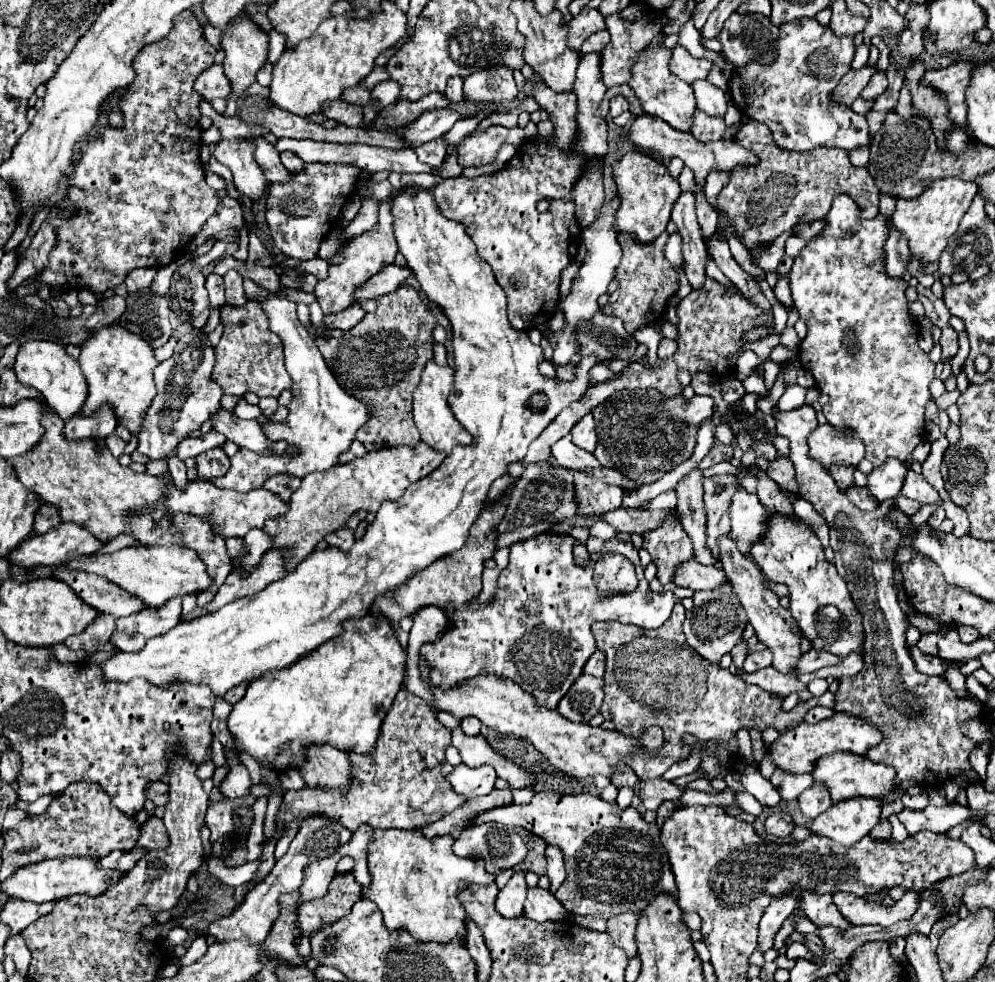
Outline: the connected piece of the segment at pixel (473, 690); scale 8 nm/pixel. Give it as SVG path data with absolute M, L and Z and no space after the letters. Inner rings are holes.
M478 677L478 681L470 681L470 685L462 685L462 689L450 689L450 693L438 693L438 689L430 691L434 693L434 701L440 711L448 711L458 719L476 717L482 721L482 725L494 731L514 733L528 739L554 767L558 767L566 775L584 779L592 777L594 773L602 773L610 777L612 767L616 763L624 763L622 733L590 727L588 723L574 725L572 721L564 721L558 711L538 707L532 695L522 691L512 681L502 681L502 677ZM616 739L620 741L620 751L616 747Z

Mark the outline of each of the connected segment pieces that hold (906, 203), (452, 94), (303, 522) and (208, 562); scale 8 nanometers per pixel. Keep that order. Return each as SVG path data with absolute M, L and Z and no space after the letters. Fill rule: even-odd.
M946 177L934 181L934 185L926 187L926 191L914 199L898 199L892 223L900 233L908 237L908 247L912 255L922 257L922 263L938 261L940 253L948 245L948 239L956 233L958 223L970 207L976 191L978 189L974 189L974 183L970 181L964 181L960 177Z
M450 77L444 93L446 93L446 97L450 97L452 103L462 101L462 77Z
M426 443L414 447L396 445L380 451L356 457L346 465L334 465L328 471L310 473L302 479L300 489L290 499L290 511L280 519L270 519L264 523L262 531L272 537L272 547L280 549L284 555L284 565L292 571L306 555L310 555L316 545L328 535L342 529L350 515L364 509L376 513L384 501L394 501L404 495L404 491L440 467L446 453L430 449ZM296 531L304 537L296 537Z
M176 513L176 515L172 515L170 523L178 529L178 533L182 537L182 545L188 549L194 549L198 553L198 557L206 565L206 573L214 579L214 583L208 589L204 589L204 595L200 597L200 601L210 603L214 593L218 591L218 587L224 583L224 579L234 569L232 559L226 553L224 539L218 533L214 533L214 529L206 521L202 521L200 517L194 517L194 515Z

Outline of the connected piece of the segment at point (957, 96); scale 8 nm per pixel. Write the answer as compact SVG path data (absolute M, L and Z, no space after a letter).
M954 65L944 69L928 69L922 77L922 85L930 85L948 101L948 117L956 125L966 123L968 107L962 107L964 103L964 91L966 81L970 81L970 65Z

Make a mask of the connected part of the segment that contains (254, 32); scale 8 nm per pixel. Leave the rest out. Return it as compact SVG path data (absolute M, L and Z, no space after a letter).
M244 11L230 21L220 35L222 49L226 53L224 57L224 73L232 81L232 93L228 97L228 107L224 111L224 117L232 117L236 113L236 99L244 89L248 89L252 83L256 83L256 71L262 69L262 65L268 59L268 33L264 33Z

